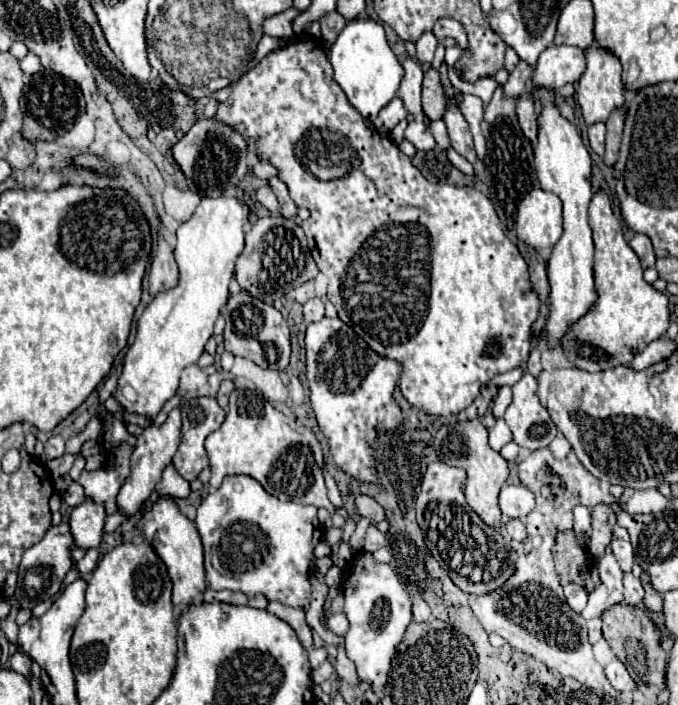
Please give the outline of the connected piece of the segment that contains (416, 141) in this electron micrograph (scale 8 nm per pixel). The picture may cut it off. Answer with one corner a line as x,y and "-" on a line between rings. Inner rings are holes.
416,120
408,122
406,140
410,140
416,146
416,150
434,150
436,148
434,136
430,134
430,130
424,122
416,122

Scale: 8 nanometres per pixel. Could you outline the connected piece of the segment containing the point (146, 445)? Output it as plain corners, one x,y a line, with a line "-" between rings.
178,406
168,414
164,424
160,424
160,426
152,424
138,436
136,448
132,452
132,474
130,474
128,482
122,486
122,490
118,494
118,508
120,508
122,514
126,514
126,516
136,514
140,510
140,504
154,492
156,484
162,478
164,468
172,462
172,456
178,450
180,426
182,426
182,416
180,416
180,406

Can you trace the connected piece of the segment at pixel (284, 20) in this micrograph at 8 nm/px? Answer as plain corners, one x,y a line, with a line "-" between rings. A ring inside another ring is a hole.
290,8
290,10
282,12
282,14
276,14
276,16
268,18
268,20
264,22
264,34
274,36
274,38
282,38
282,40
286,40
286,38
290,40
290,38
294,36
294,32
292,32
292,20
294,20
298,14
300,14
300,10

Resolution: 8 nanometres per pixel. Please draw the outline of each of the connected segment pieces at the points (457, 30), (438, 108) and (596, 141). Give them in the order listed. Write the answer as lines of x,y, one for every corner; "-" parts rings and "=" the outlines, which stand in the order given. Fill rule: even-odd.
440,18
434,28
432,28
432,34
438,38
438,40
444,40
444,38
454,38
456,44
460,48
466,48
468,46
468,40
466,40
466,32
462,28
462,24
454,18
=
430,68
424,74
424,82
422,82
422,110
430,120
440,120
444,116
446,110
446,98
444,98
444,90
438,82
438,70
=
594,124
594,126
588,128
590,148
592,148
598,156
604,156
604,136
606,136
606,126
604,126
604,124

